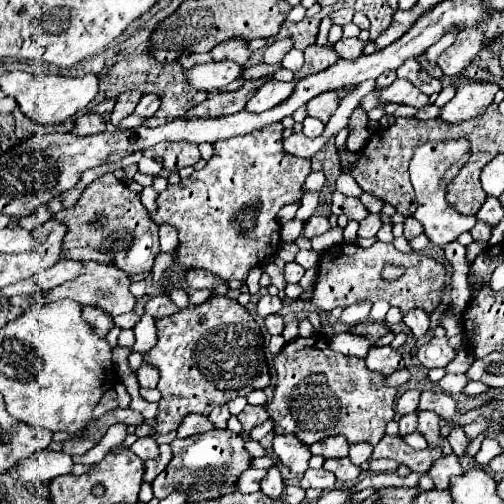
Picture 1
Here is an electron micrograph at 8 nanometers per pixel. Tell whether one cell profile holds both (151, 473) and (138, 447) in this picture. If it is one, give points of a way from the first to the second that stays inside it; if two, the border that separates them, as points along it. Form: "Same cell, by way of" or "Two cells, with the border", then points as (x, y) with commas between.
Two cells, with the border (144, 461), (159, 456), (160, 450), (158, 445)

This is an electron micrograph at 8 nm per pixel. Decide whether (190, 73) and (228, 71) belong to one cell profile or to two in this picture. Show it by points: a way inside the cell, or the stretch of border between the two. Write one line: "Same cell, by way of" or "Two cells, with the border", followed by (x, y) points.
Same cell, by way of (209, 75)

